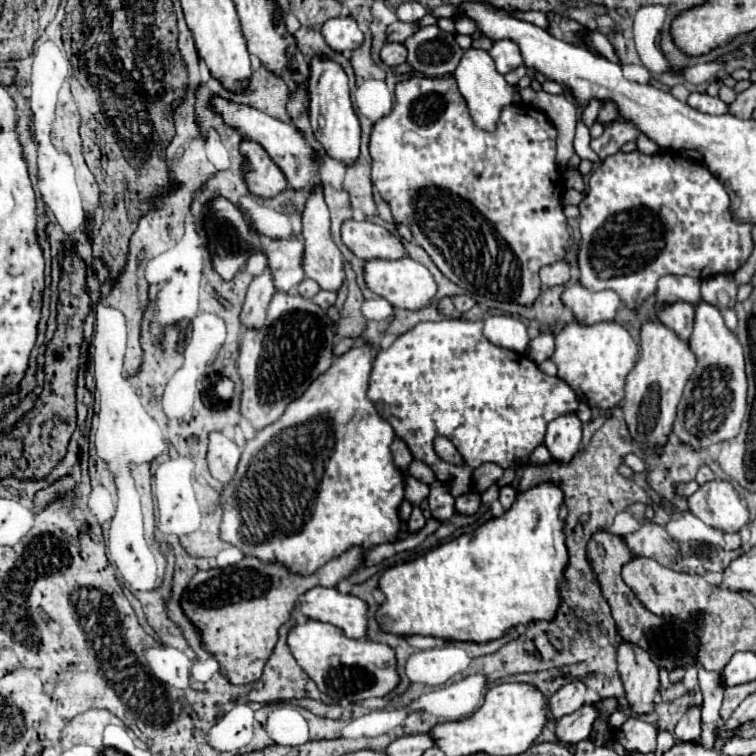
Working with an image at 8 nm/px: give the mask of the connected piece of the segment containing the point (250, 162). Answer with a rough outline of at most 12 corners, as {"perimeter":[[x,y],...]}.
{"perimeter":[[243,141],[247,187],[275,197],[287,187],[283,171],[255,141]]}

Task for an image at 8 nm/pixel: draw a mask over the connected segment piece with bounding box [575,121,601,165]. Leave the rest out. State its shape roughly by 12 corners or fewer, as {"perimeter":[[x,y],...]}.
{"perimeter":[[577,121],[575,153],[595,165],[599,157],[589,147],[591,135],[583,121]]}

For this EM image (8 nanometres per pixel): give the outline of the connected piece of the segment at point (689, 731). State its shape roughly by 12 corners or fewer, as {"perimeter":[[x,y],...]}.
{"perimeter":[[691,707],[675,727],[675,739],[695,743],[701,707]]}

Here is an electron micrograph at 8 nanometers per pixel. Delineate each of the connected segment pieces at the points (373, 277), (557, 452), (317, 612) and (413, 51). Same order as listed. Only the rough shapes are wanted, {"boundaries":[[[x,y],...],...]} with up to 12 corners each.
{"boundaries":[[[409,257],[367,261],[365,283],[397,309],[437,295],[429,269]],[[575,413],[547,425],[545,445],[553,459],[569,461],[581,447]],[[313,587],[297,609],[349,639],[367,635],[367,603]],[[437,25],[409,37],[409,65],[427,77],[453,73],[463,55]]]}

